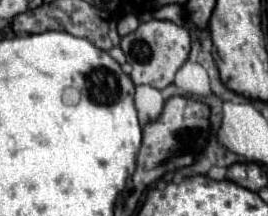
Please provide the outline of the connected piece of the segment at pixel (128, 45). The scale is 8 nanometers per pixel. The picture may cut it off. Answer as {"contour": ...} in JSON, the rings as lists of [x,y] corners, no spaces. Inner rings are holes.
{"contour":[[[154,18],[154,20],[142,22],[136,32],[124,36],[120,42],[120,48],[124,50],[126,60],[132,66],[132,74],[130,74],[132,82],[136,86],[138,84],[150,84],[150,86],[162,90],[174,82],[176,70],[188,60],[190,34],[186,28],[180,28],[174,22]]]}

